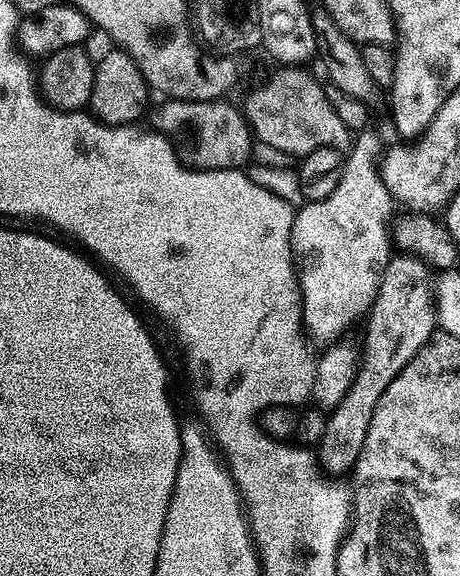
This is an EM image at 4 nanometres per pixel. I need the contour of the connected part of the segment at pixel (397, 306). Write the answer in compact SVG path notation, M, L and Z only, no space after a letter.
M394 254L391 255L388 266L384 270L384 274L380 278L380 286L378 293L374 299L374 303L369 305L368 312L370 317L366 320L366 341L360 344L360 359L358 362L358 372L355 374L355 380L351 384L351 388L338 405L336 405L326 418L326 429L324 430L323 438L316 445L316 455L325 471L330 474L338 474L334 472L349 471L353 469L354 464L358 460L360 450L364 450L364 438L368 438L368 422L372 422L372 414L376 410L376 402L380 402L380 394L384 394L384 390L392 382L392 378L396 378L396 374L400 374L400 370L404 370L404 366L408 366L408 362L412 362L412 358L421 350L423 346L429 344L436 332L436 284L432 279L432 269L429 264L426 264L418 256L411 256L409 254Z

